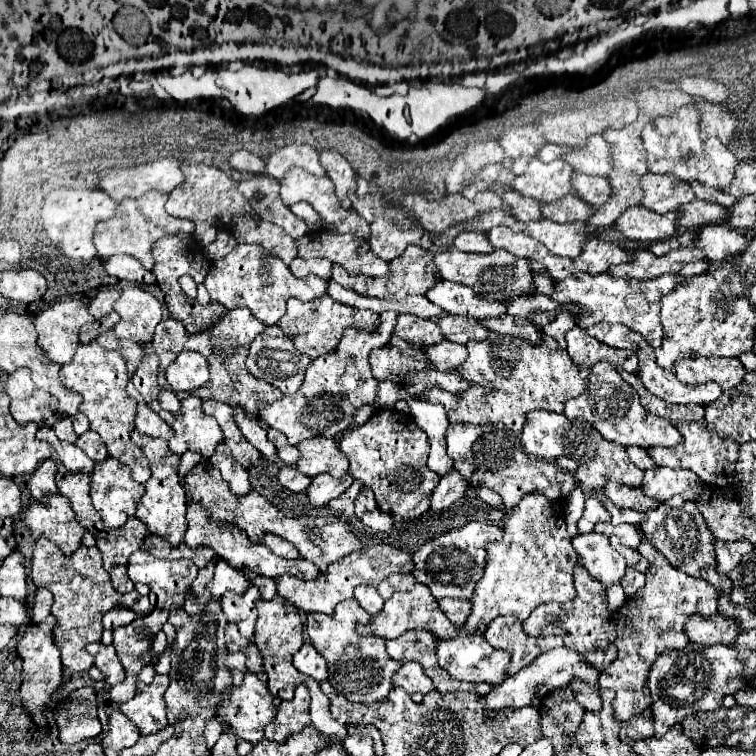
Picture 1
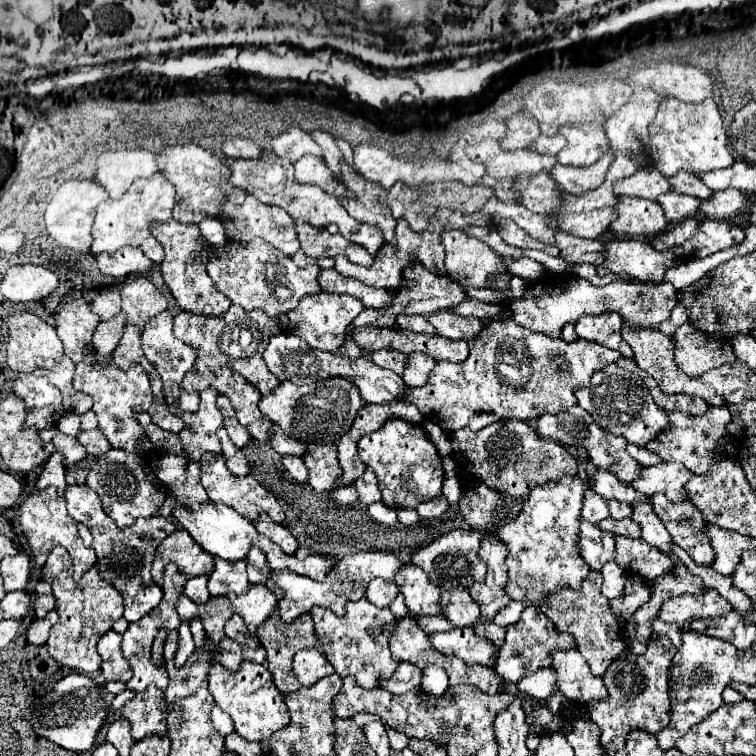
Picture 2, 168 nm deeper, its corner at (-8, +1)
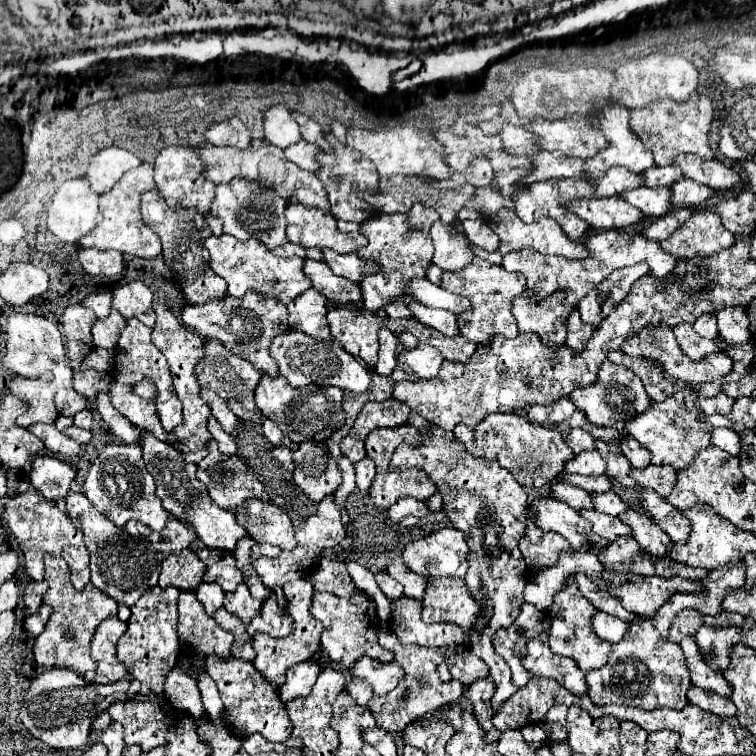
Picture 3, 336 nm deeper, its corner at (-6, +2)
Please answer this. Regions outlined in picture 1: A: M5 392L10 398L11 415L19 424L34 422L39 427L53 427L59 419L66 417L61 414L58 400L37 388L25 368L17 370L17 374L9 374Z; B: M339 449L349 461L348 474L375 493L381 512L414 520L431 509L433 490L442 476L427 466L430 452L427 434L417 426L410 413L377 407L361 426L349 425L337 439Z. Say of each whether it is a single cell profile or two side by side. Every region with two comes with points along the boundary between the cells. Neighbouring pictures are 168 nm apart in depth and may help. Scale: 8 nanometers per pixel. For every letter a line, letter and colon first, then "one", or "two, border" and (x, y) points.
A: one
B: one

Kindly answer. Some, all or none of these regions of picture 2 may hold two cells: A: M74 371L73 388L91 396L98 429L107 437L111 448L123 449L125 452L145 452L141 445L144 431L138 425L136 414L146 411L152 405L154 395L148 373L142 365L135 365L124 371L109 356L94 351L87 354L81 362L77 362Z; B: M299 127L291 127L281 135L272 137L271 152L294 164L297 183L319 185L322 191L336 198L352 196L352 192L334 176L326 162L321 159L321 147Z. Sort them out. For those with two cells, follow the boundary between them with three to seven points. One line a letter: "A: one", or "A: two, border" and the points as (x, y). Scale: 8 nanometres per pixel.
A: one
B: two, border (320, 157), (304, 154), (294, 164)

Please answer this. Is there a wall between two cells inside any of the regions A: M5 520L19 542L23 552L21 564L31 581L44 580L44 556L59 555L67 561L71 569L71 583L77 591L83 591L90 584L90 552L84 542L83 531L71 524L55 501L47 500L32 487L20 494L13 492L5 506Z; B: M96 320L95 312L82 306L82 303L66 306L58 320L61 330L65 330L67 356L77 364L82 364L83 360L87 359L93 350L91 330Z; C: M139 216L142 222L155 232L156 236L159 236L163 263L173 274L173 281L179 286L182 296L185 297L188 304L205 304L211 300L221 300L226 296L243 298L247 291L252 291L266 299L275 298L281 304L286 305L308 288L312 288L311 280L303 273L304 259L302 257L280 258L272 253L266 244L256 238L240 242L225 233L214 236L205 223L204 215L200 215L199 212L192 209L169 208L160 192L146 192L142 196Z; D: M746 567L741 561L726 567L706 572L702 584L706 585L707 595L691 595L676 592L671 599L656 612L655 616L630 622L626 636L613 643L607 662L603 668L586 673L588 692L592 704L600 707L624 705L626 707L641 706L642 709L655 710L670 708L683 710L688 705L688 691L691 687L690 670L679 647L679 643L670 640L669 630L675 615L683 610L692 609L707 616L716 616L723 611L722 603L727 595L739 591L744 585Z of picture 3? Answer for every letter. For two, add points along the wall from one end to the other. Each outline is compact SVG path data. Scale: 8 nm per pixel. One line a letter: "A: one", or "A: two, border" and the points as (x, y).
A: one
B: one
C: two, border (211, 234), (204, 241), (203, 245), (209, 256), (210, 268), (227, 284), (228, 295)
D: one

